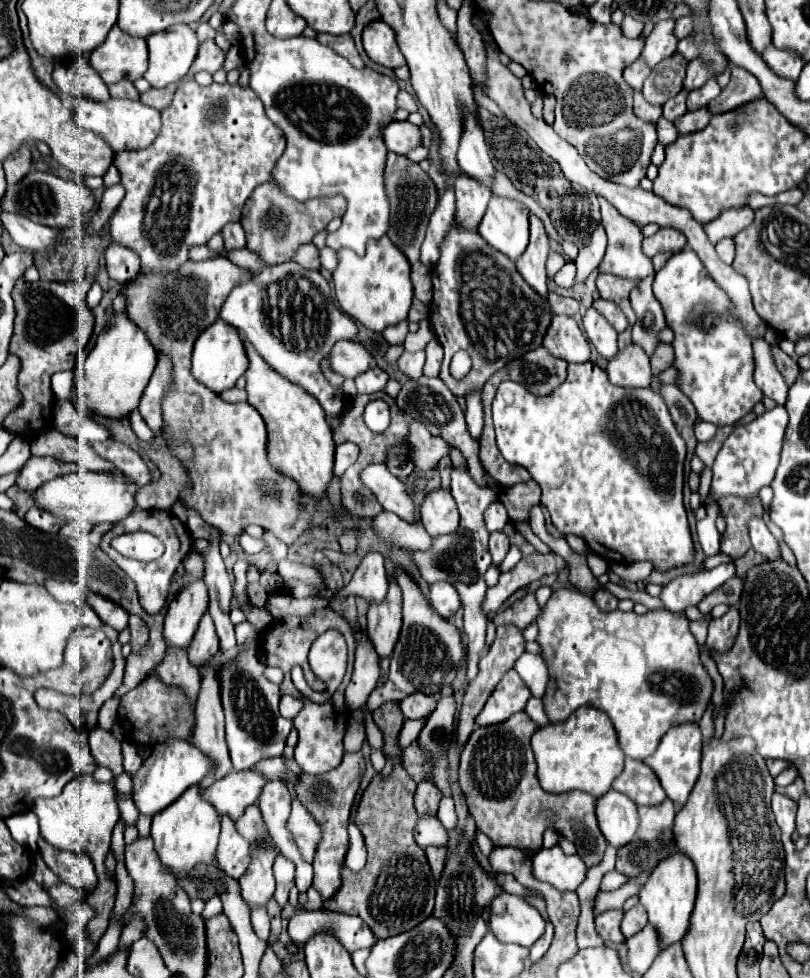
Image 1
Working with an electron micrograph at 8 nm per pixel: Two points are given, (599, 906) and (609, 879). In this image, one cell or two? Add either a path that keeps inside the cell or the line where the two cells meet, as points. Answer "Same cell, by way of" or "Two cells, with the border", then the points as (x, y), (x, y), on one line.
Two cells, with the border (601, 891), (617, 890), (618, 888), (620, 888), (620, 886), (626, 884), (626, 882), (629, 882), (631, 880), (631, 877)

